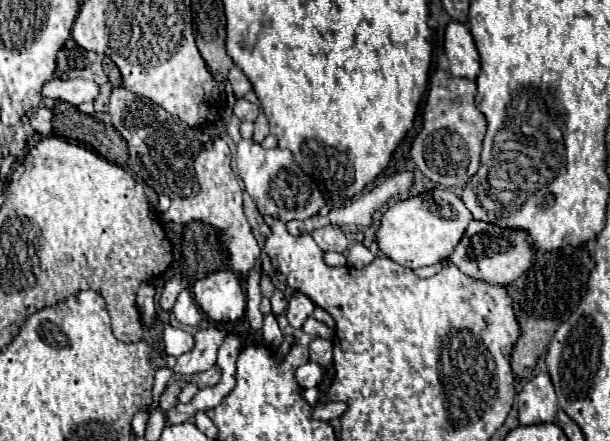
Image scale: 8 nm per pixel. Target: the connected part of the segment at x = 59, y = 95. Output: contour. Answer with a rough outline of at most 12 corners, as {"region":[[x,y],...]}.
{"region":[[53,79],[43,97],[71,105],[93,101],[99,85],[93,79]]}

